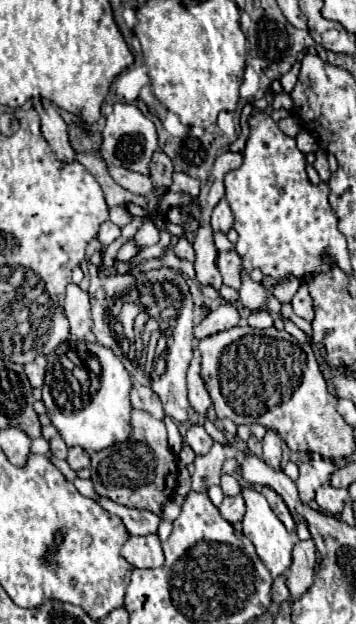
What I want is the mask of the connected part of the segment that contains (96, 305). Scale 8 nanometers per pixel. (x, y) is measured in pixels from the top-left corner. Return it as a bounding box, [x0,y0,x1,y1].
[88,263,126,360]

